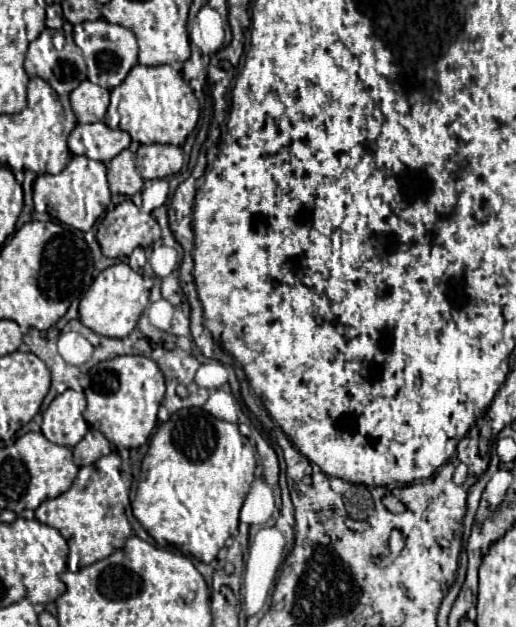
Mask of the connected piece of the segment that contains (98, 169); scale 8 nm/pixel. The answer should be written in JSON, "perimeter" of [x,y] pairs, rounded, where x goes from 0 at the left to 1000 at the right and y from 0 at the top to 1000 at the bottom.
{"perimeter":[[[143,247],[120,276],[74,279],[74,285],[66,289],[66,333],[74,340],[93,340],[97,346],[155,368],[171,368],[205,337],[209,327],[213,327],[213,301],[205,289],[205,266],[202,260],[182,257],[182,279],[178,279],[171,266],[171,250],[163,247]]]}

